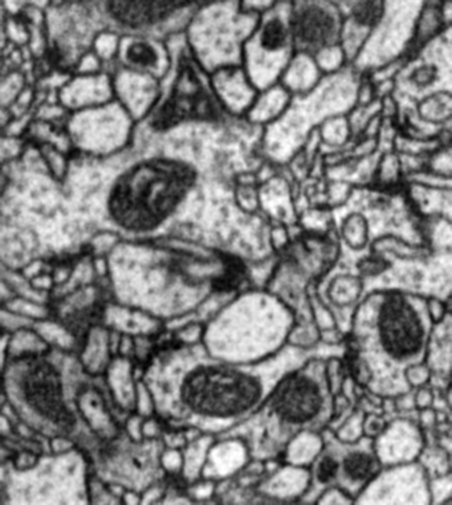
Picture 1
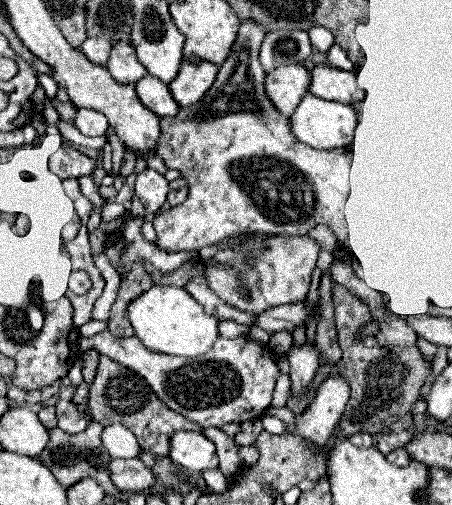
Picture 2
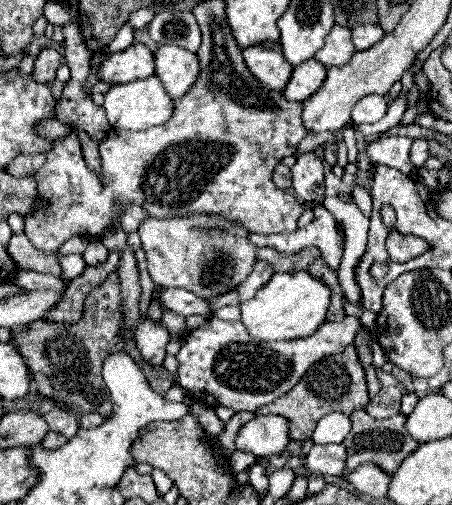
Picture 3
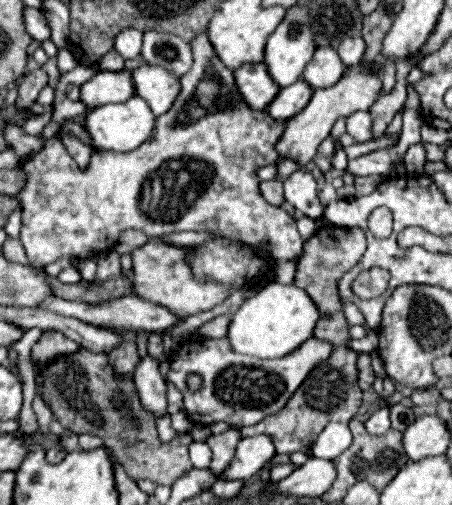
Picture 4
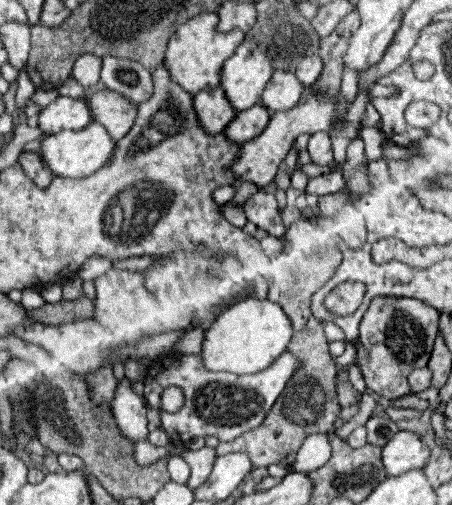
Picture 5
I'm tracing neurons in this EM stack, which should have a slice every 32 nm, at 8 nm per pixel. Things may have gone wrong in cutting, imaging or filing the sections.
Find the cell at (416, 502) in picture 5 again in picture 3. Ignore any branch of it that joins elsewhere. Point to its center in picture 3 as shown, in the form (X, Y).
(429, 479)

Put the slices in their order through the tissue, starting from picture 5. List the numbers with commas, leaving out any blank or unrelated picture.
5, 4, 1, 2, 3

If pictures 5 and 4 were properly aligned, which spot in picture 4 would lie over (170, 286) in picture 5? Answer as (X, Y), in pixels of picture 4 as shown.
(205, 262)

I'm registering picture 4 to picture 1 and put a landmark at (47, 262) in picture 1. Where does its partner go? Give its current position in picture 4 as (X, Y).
(74, 258)

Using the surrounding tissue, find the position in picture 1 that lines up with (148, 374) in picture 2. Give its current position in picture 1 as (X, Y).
(275, 381)

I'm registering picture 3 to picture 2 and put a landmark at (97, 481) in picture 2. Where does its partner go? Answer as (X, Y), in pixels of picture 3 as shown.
(355, 468)

